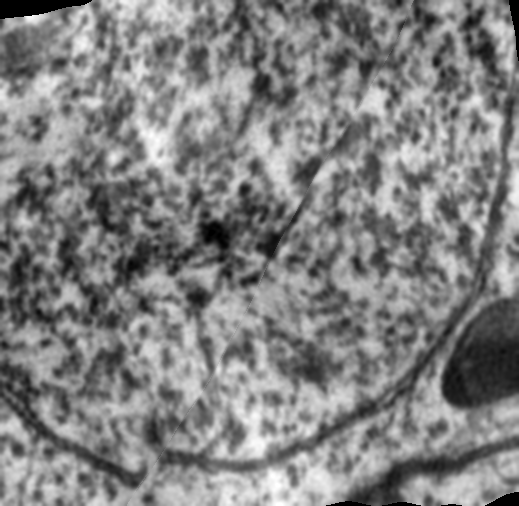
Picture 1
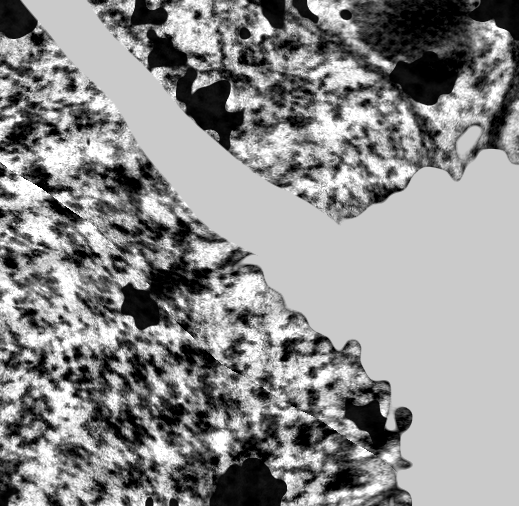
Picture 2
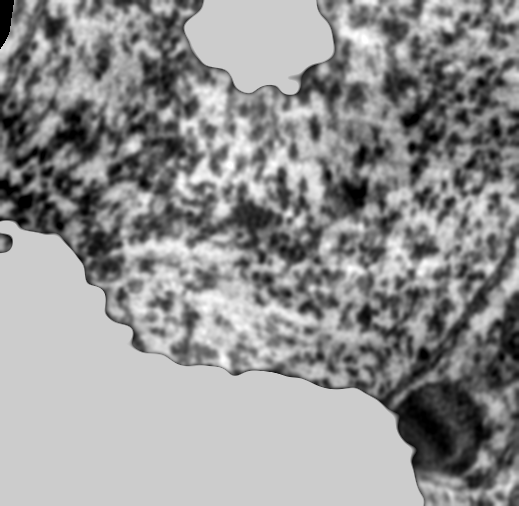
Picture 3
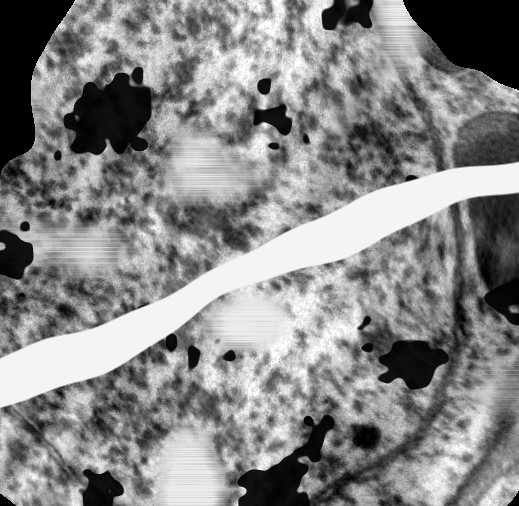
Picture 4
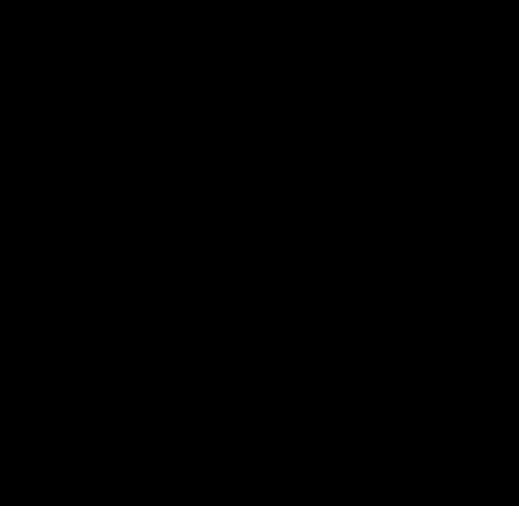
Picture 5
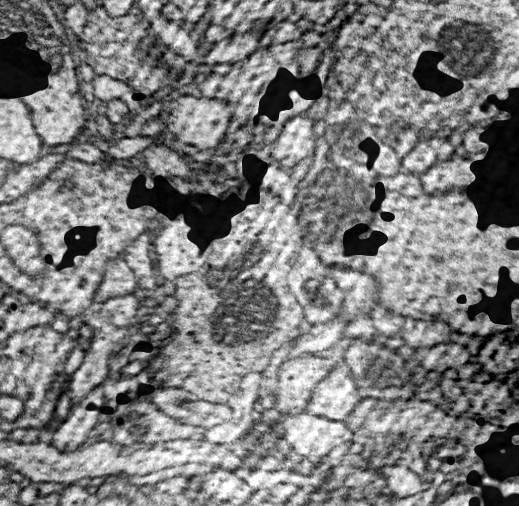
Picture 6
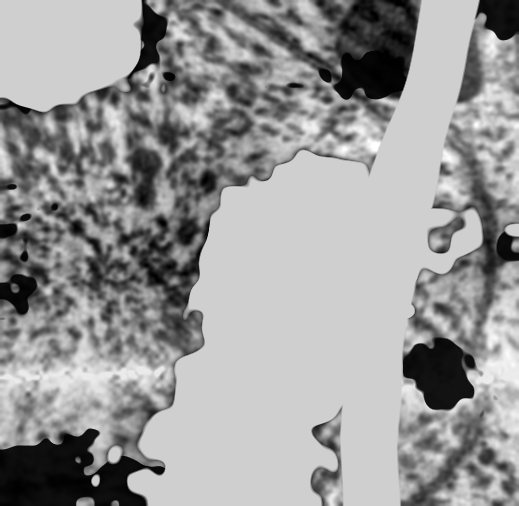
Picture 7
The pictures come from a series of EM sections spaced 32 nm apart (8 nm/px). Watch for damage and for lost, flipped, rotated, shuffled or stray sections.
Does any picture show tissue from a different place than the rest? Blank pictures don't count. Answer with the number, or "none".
6

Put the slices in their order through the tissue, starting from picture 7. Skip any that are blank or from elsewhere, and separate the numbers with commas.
7, 1, 3, 2, 4

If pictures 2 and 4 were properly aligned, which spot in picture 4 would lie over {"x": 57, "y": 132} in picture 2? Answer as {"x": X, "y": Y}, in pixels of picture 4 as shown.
{"x": 225, "y": 38}

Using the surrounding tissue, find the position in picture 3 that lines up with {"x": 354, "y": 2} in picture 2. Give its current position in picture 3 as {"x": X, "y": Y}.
{"x": 454, "y": 387}

